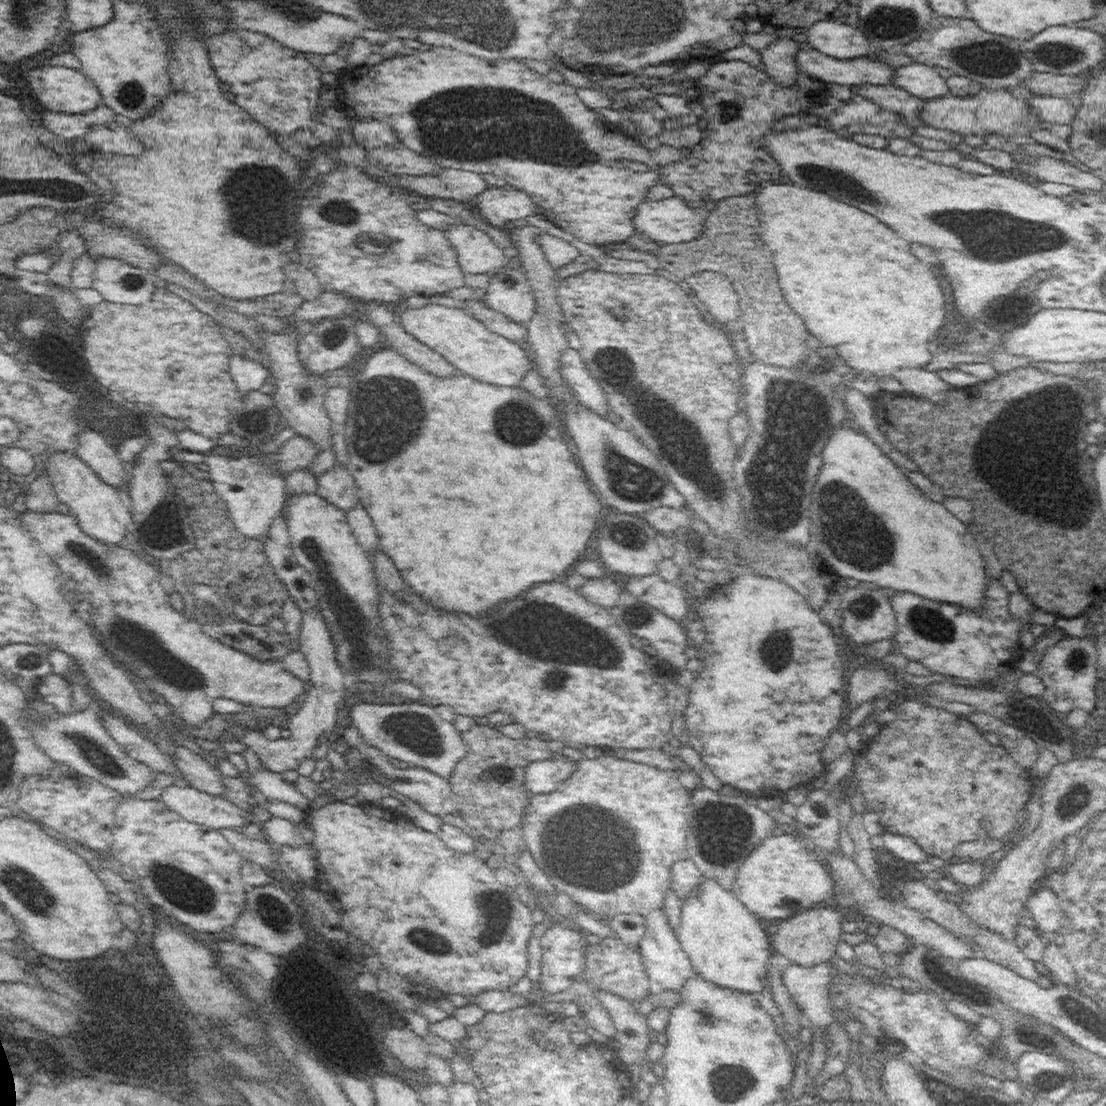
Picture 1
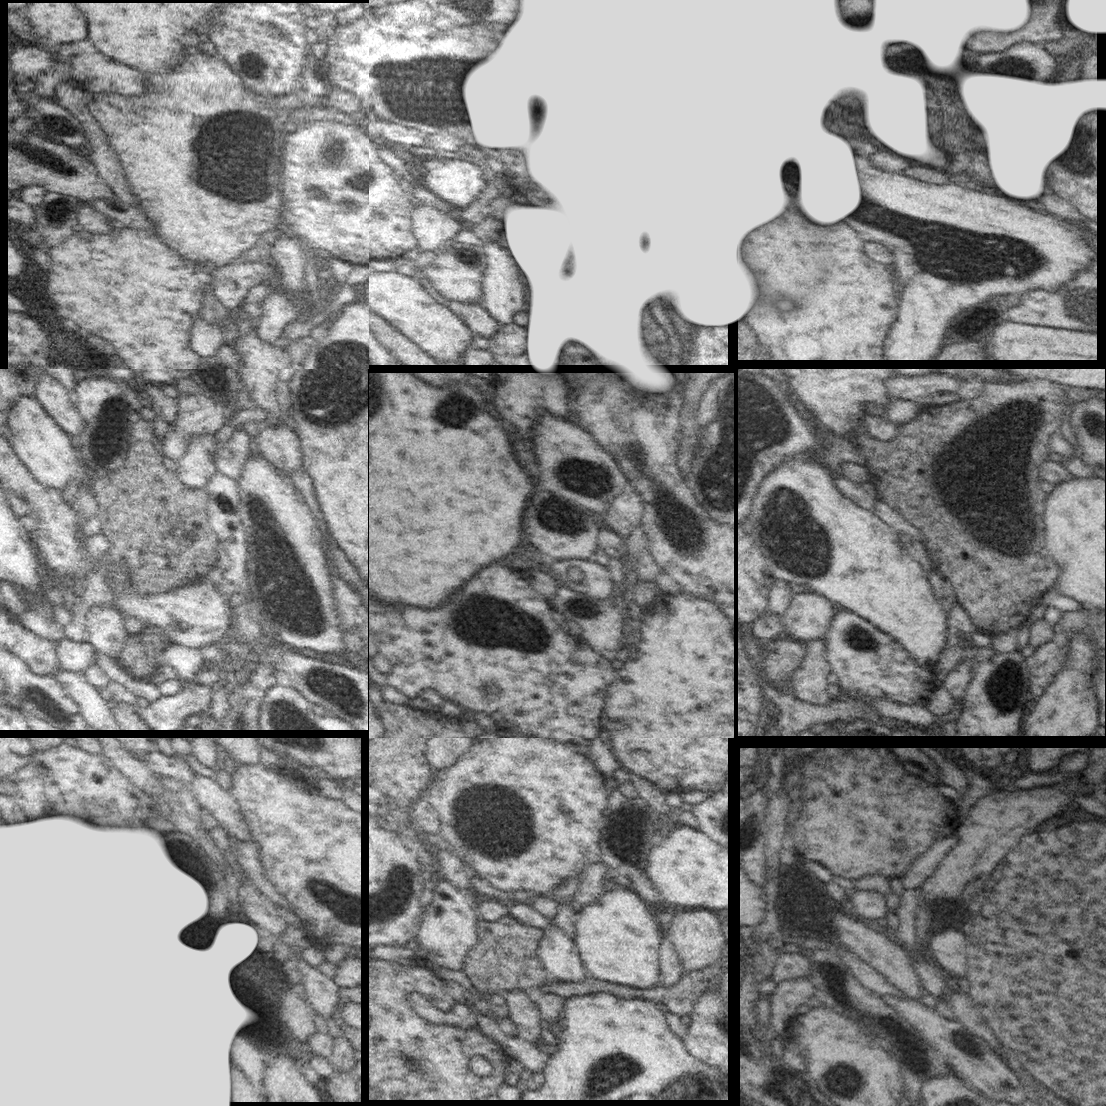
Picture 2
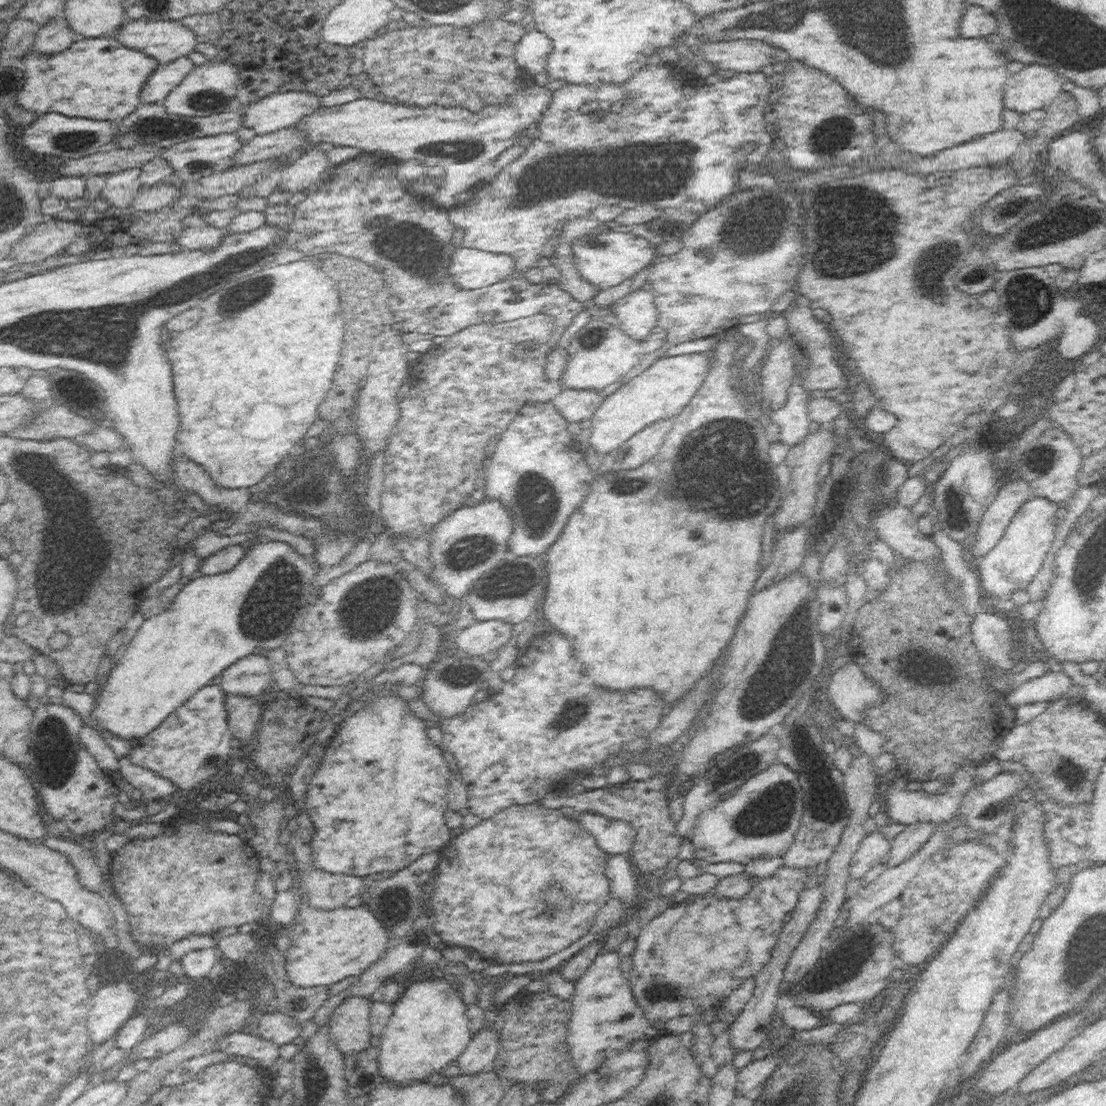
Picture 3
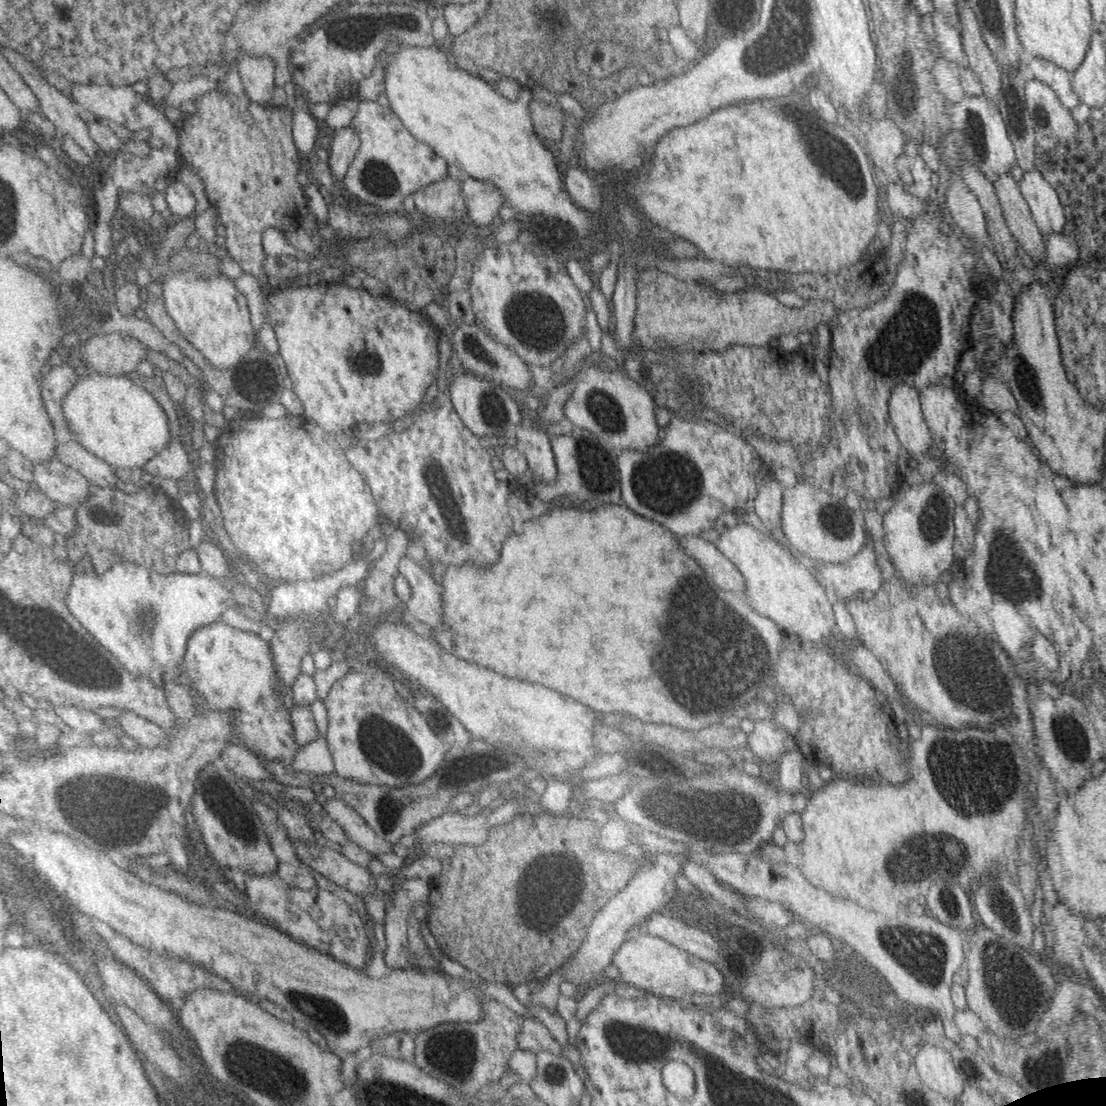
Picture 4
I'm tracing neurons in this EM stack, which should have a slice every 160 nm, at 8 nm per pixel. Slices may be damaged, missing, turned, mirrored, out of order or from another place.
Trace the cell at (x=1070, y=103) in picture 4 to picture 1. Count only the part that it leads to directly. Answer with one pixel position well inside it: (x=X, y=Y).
(x=945, y=0)

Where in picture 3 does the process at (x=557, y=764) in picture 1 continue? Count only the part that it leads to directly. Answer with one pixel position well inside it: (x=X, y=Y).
(x=616, y=839)

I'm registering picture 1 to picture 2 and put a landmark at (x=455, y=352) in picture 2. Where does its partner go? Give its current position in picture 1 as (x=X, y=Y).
(x=511, y=385)

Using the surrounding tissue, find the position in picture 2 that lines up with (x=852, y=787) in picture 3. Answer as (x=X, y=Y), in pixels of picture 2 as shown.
(x=211, y=704)

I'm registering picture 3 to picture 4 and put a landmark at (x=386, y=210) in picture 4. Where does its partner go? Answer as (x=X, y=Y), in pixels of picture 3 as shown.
(x=234, y=763)

